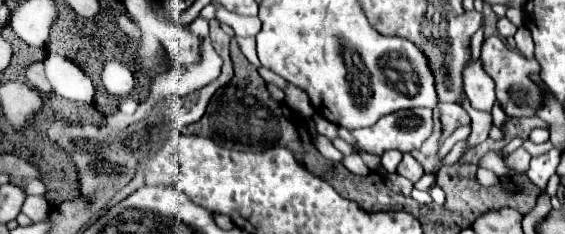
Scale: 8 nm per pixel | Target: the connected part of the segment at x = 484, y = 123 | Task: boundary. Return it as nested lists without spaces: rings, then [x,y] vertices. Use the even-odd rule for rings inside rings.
[[[464,92],[462,94],[462,104],[464,104],[466,112],[468,112],[470,118],[472,118],[472,134],[470,134],[468,142],[470,142],[470,146],[478,146],[480,142],[484,142],[484,140],[488,138],[488,134],[490,134],[490,130],[492,130],[492,126],[494,126],[492,114],[490,114],[490,112],[474,110],[474,108],[470,106],[470,101]]]

